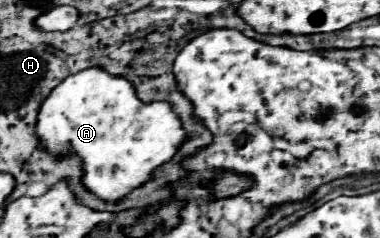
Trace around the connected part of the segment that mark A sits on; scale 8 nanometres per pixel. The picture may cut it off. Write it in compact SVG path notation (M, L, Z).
M101 67L83 69L75 75L69 75L47 95L37 115L35 135L39 137L39 149L55 157L79 157L83 163L81 181L85 189L107 203L119 203L127 197L127 193L149 183L153 179L153 171L171 161L175 151L179 151L179 147L187 141L187 131L169 101L143 103L129 79L111 75Z

